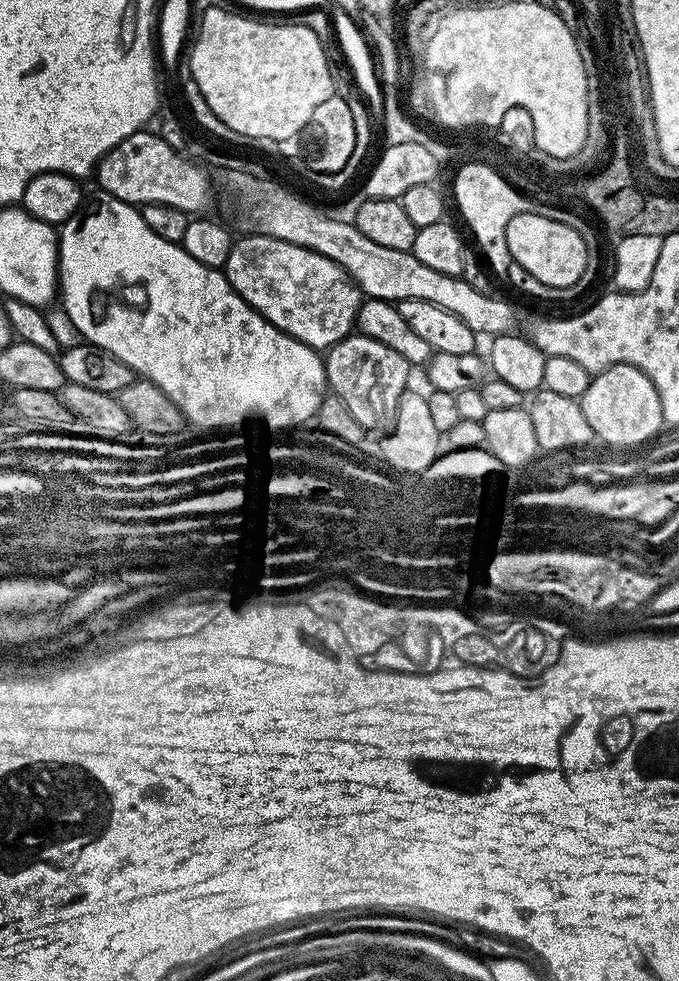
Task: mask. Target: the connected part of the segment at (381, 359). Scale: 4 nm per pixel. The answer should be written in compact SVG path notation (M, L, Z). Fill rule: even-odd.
M353 334L327 349L323 362L331 395L345 403L357 422L369 433L385 434L392 431L399 412L399 400L410 384L408 360L402 358L398 350L390 350L390 346L374 338Z

